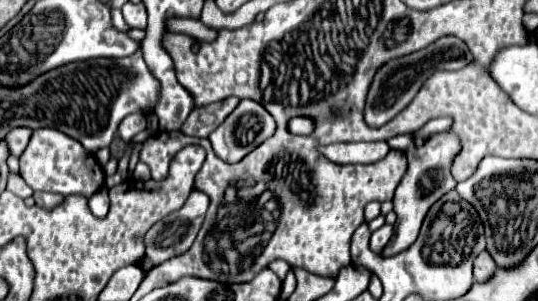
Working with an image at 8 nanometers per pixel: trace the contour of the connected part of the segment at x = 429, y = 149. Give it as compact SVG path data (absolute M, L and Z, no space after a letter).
M451 131L435 133L429 139L425 139L425 143L415 143L413 133L397 135L397 137L389 139L387 143L389 143L389 147L401 151L407 157L407 173L403 175L403 181L399 181L399 187L395 189L395 197L393 197L393 205L395 205L395 213L397 213L395 233L393 233L391 241L387 243L387 249L383 249L383 253L379 253L381 257L401 253L417 239L421 223L423 223L429 207L439 197L443 197L447 191L451 191L457 183L451 175L451 161L457 157L457 153L461 149L459 137L455 137L455 133L451 133Z

